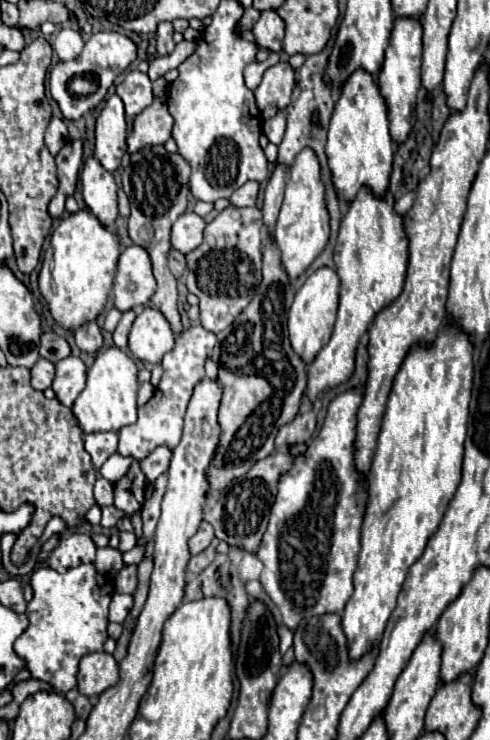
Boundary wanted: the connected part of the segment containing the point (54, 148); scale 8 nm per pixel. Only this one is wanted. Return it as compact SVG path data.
M52 117L50 125L46 129L46 147L48 147L48 151L52 155L56 155L64 147L66 141L68 141L68 129L66 129L64 121L58 119L58 117Z

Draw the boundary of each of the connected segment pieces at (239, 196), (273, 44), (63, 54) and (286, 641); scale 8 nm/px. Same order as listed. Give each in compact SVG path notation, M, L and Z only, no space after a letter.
M248 181L244 183L240 189L236 189L230 197L230 203L234 207L254 207L256 205L256 197L258 197L258 183L256 181Z
M262 11L252 33L256 37L258 49L280 51L282 49L282 37L284 37L284 21L276 15L276 11Z
M62 27L52 41L52 49L62 61L74 59L82 51L82 47L84 47L84 39L80 37L80 33L68 27Z
M282 626L278 627L277 631L280 638L279 651L284 654L293 645L294 634L293 631Z

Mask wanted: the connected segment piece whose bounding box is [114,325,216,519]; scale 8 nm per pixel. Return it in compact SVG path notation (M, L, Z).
M190 327L186 329L178 339L174 349L164 355L162 367L164 375L160 385L156 387L154 397L138 407L138 421L134 425L120 429L120 447L118 453L124 457L132 457L132 465L128 469L128 479L132 479L132 491L126 493L114 493L114 507L126 515L126 519L132 519L136 513L142 511L142 505L146 501L146 475L140 469L140 463L160 445L178 445L182 437L182 423L184 413L188 407L188 401L192 397L194 385L204 377L204 361L212 355L212 349L216 345L216 335L206 331L204 327Z

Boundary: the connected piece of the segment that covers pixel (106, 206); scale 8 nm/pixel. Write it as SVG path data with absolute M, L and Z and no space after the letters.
M88 157L82 167L82 195L88 209L110 227L118 217L118 185L96 157Z

